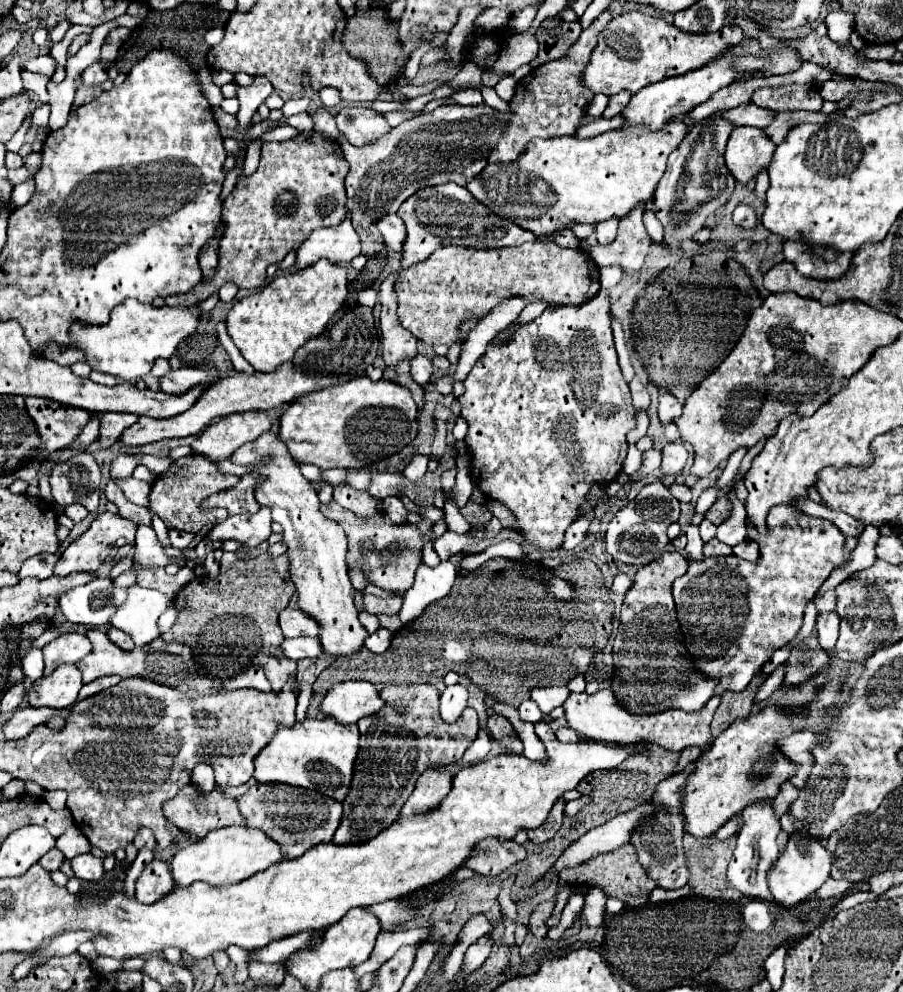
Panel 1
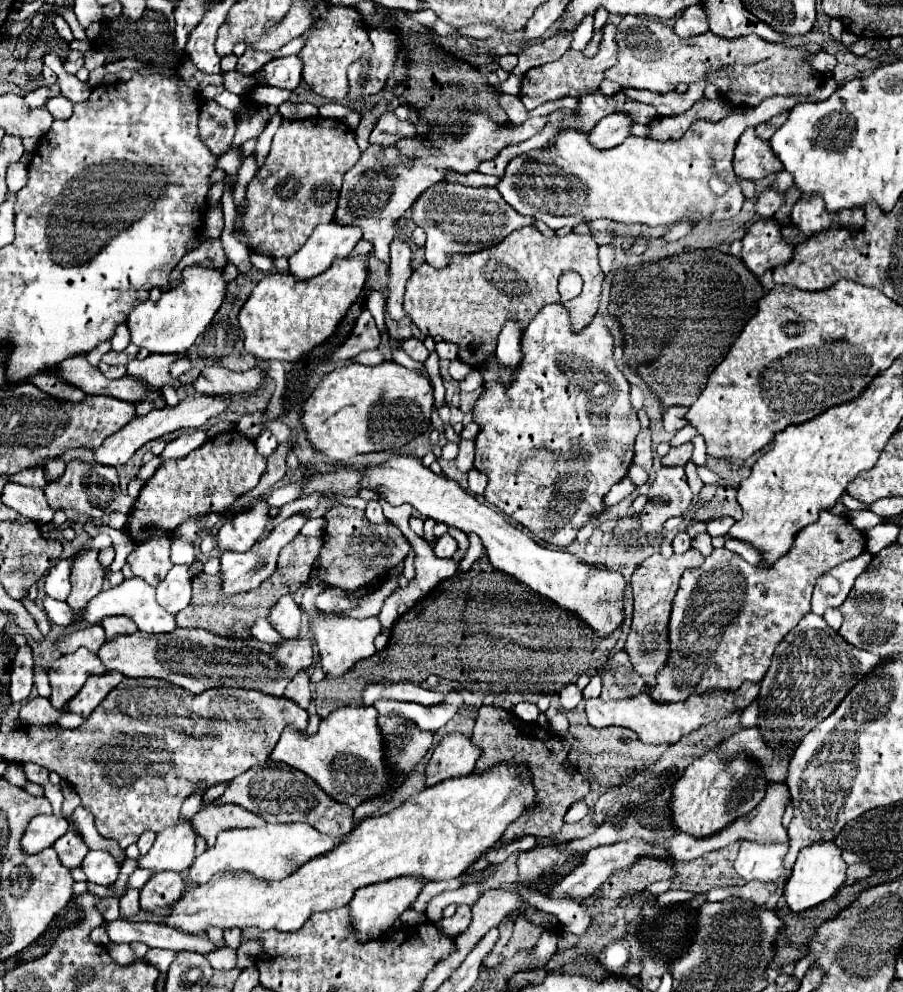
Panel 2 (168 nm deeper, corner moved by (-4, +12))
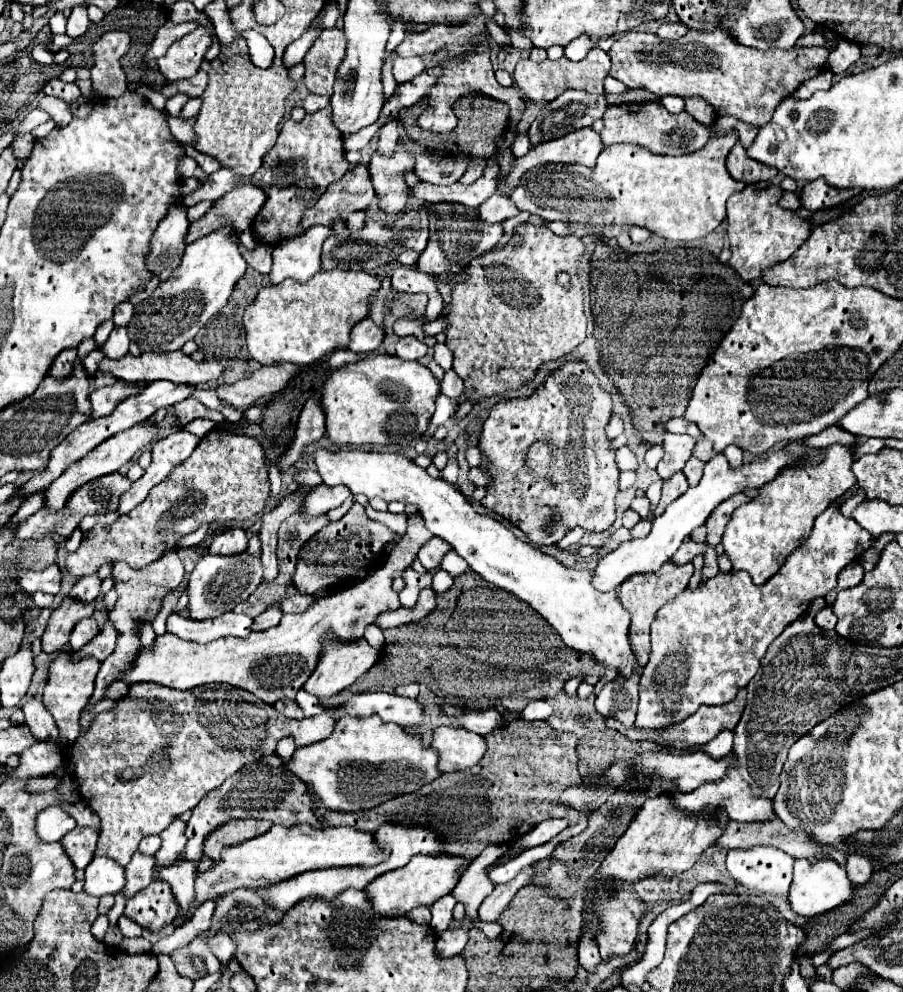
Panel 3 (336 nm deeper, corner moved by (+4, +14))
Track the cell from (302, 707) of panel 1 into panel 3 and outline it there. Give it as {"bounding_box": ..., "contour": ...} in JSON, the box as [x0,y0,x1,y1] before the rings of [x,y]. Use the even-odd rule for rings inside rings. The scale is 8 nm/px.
{"bounding_box":[275,736,296,762],"contour":[[[287,736],[278,742],[275,753],[284,762],[287,762],[291,759],[295,750],[296,746],[294,738],[292,736]]]}

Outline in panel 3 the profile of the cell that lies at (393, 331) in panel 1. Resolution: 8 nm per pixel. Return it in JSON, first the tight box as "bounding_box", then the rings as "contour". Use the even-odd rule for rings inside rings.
{"bounding_box":[369,144,415,218],"contour":[[[397,144],[393,158],[381,158],[379,154],[373,154],[369,172],[375,192],[379,194],[379,210],[385,218],[395,218],[401,216],[401,212],[405,212],[409,188],[403,182],[403,174],[413,168],[415,158],[409,152],[405,152],[401,144]]]}

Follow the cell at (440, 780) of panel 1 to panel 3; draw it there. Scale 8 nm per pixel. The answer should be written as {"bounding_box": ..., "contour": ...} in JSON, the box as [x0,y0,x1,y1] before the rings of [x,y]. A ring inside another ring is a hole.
{"bounding_box":[433,726,487,772],"contour":[[[441,726],[433,734],[433,748],[439,752],[439,770],[457,772],[475,766],[487,750],[485,738],[465,728]]]}

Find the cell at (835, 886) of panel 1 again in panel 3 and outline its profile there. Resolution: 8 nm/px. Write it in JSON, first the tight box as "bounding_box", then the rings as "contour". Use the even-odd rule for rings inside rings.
{"bounding_box":[847,854,873,886],"contour":[[[861,854],[847,856],[847,876],[855,886],[865,884],[871,878],[871,874],[873,874],[873,868],[871,868],[869,858],[865,858]]]}

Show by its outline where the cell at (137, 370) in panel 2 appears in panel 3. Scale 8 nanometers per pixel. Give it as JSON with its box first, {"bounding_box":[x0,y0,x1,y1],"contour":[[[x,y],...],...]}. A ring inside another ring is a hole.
{"bounding_box":[91,380,143,418],"contour":[[[117,380],[113,386],[105,386],[105,388],[97,388],[91,394],[91,418],[101,418],[101,416],[109,416],[113,412],[113,408],[123,400],[129,398],[133,394],[137,394],[143,386],[131,386],[129,382]]]}

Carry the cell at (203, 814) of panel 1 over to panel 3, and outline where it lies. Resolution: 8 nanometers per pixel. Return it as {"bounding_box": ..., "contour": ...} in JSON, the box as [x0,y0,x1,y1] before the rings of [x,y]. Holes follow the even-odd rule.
{"bounding_box":[205,820,273,862],"contour":[[[229,820],[227,824],[219,826],[209,838],[205,840],[205,856],[213,862],[221,860],[221,850],[233,844],[241,844],[251,840],[253,836],[265,834],[273,824],[267,820]]]}

